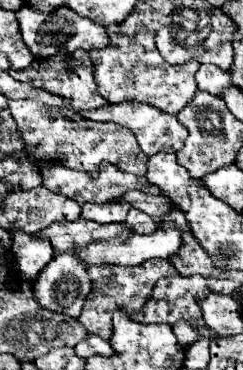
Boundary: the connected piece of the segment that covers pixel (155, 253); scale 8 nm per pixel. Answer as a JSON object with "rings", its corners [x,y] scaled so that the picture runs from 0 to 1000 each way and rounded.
{"rings":[[[687,597],[663,619],[621,635],[539,635],[523,657],[391,657],[358,678],[325,678],[325,700],[366,716],[391,711],[490,711],[572,716],[605,700],[704,700],[745,668],[745,624],[720,603]]]}

